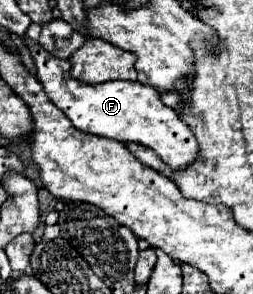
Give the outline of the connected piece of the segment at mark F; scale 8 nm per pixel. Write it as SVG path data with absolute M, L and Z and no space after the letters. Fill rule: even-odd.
M25 39L25 45L31 49L37 67L37 79L43 83L45 93L61 111L67 113L79 131L121 143L141 143L153 149L171 171L187 169L193 165L193 161L197 161L199 143L193 131L185 121L181 121L175 109L163 105L159 93L153 87L141 85L139 81L107 81L103 85L83 85L69 75L69 61L51 57L45 53L45 49L41 49L37 43L31 43L29 39Z

